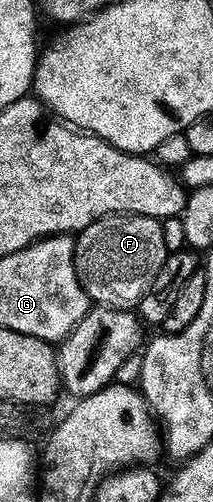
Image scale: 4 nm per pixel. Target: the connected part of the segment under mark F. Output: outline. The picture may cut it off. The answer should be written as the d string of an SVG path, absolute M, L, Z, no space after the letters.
M126 211L121 215L102 213L81 226L76 264L103 302L134 303L147 296L156 267L160 267L168 252L166 225L167 222L154 213Z

